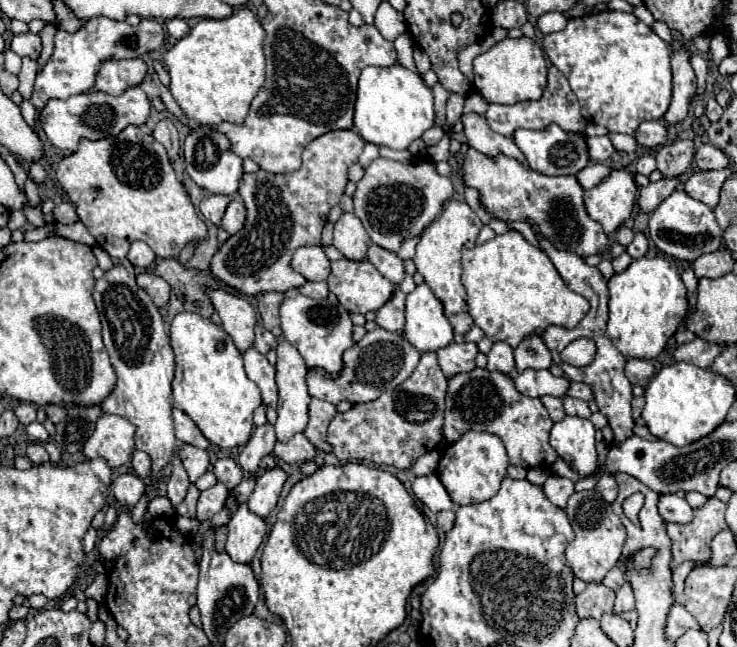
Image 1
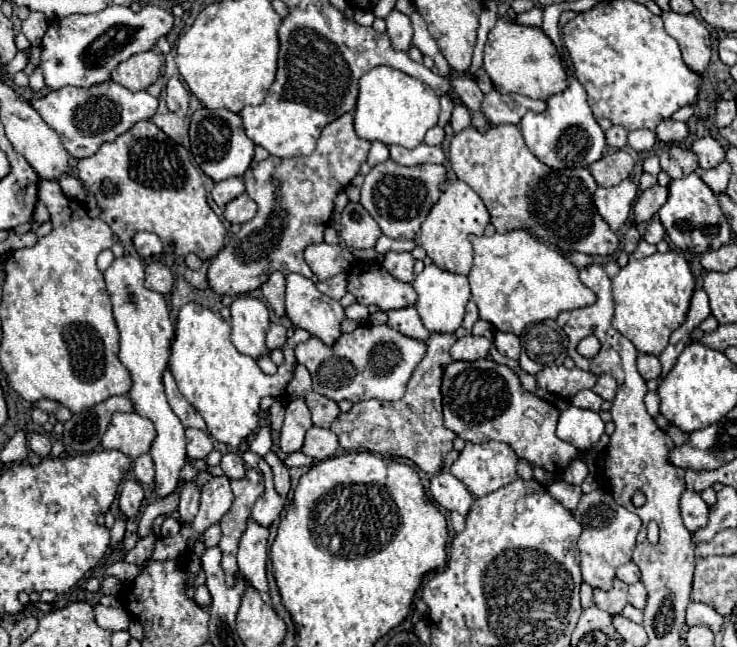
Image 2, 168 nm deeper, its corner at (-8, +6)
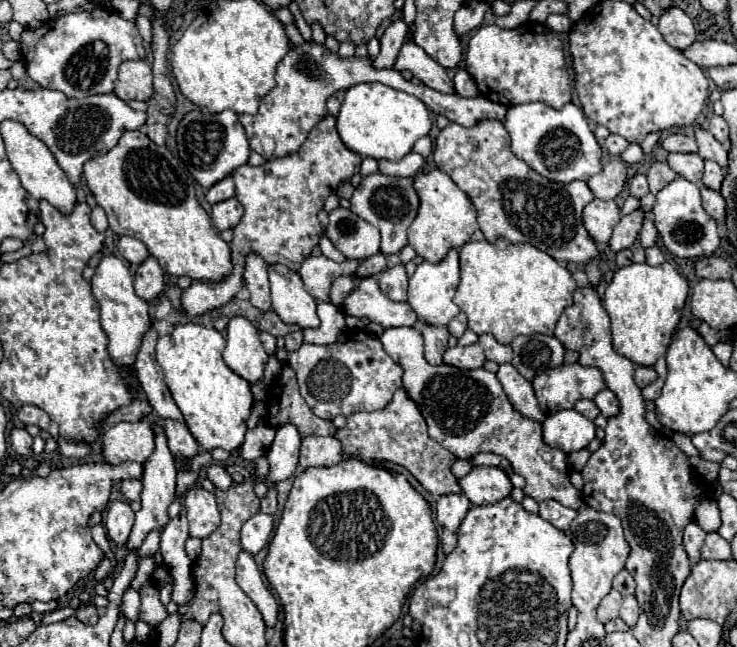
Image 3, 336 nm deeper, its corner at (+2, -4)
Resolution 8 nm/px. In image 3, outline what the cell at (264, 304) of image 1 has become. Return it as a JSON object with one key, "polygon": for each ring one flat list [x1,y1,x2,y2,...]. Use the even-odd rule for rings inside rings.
{"polygon":[[258,254,246,256,246,272,244,272,244,286,250,292,250,302,262,310,272,310,270,304,270,282,268,282,268,270,266,262]]}

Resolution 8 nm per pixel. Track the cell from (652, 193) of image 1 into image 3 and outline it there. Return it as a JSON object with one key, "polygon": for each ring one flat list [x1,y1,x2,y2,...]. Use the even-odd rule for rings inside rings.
{"polygon":[[638,208,638,210,634,210,632,214,620,218,620,222,616,224,614,234,612,234,610,242,608,242,614,252,620,252,620,250,630,248,630,246,634,244,634,240,638,238,638,232,640,232,640,228,642,228,644,216,646,216,644,210]]}

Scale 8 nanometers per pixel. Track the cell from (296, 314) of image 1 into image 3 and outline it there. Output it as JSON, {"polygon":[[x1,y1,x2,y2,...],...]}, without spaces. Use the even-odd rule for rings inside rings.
{"polygon":[[282,264,268,268,272,310,286,324,304,328,318,328,320,320,316,314,316,300,304,290,300,276]]}

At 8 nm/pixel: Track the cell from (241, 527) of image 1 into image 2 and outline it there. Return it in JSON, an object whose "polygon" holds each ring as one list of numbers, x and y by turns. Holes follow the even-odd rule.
{"polygon":[[248,520,248,528,240,540,238,568,250,582,250,586,254,586,262,594,268,594,266,560,268,560,268,528,256,526,256,522]]}

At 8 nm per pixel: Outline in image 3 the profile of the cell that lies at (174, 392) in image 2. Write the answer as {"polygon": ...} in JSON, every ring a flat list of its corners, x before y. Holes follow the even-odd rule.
{"polygon":[[154,326,148,330,148,334,142,340,140,352,136,356,136,376,138,382,142,386,142,392,146,394,146,398,150,400,150,406,154,412,158,412,158,416,162,420,184,420,182,412,178,410,176,402,172,400,172,394,168,390,168,386,164,384,164,376,162,376,162,368,154,358,154,348,156,348,156,330]]}

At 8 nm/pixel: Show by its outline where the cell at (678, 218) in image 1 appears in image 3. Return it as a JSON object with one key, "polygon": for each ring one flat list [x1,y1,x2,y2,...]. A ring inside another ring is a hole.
{"polygon":[[686,178,672,180,666,188,656,194,656,204,652,208,654,226,664,242,664,246,678,258,702,258,710,256,720,246,718,224,706,214,700,202,700,190]]}

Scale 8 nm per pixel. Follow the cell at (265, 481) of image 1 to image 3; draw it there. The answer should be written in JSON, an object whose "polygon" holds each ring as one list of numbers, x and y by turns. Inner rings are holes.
{"polygon":[[258,512,242,526,242,548,250,554,258,554,272,534,272,516]]}

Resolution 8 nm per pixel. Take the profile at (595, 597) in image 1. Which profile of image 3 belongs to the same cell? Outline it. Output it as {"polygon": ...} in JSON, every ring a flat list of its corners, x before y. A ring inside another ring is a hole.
{"polygon":[[610,590,610,592,608,592,604,598,602,598,600,606,596,608,598,620,600,620,602,624,606,624,608,620,614,620,614,618,618,618,620,602,622,602,622,596,620,596,616,590]]}

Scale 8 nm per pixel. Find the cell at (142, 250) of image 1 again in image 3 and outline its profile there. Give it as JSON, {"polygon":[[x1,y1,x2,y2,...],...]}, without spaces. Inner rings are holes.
{"polygon":[[124,236,120,238,118,242,118,252,130,262,130,264,142,264,142,260,146,260,150,254,148,254,148,248,138,240,138,238,130,238,130,236]]}

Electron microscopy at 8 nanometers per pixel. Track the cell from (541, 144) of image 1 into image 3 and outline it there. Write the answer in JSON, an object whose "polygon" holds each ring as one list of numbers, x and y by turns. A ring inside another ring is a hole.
{"polygon":[[542,102,510,106,504,128,512,138,512,152,534,172,550,180,588,180,592,174,598,174,602,170,602,148,596,142,584,112,572,102,568,102,562,110,554,110]]}

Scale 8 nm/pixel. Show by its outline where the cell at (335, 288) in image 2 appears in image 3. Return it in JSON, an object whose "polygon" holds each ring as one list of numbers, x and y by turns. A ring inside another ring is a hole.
{"polygon":[[340,276,338,280,334,280,330,288,330,304,340,306,342,300,356,288,356,284,358,284,358,278,352,278,352,276]]}

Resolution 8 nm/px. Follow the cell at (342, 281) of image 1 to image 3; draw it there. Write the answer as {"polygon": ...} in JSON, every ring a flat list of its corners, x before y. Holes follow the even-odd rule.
{"polygon":[[362,278,358,288,346,296,342,310,354,318,368,318,384,328,414,326,416,314,406,302,394,302,386,298,374,278]]}

